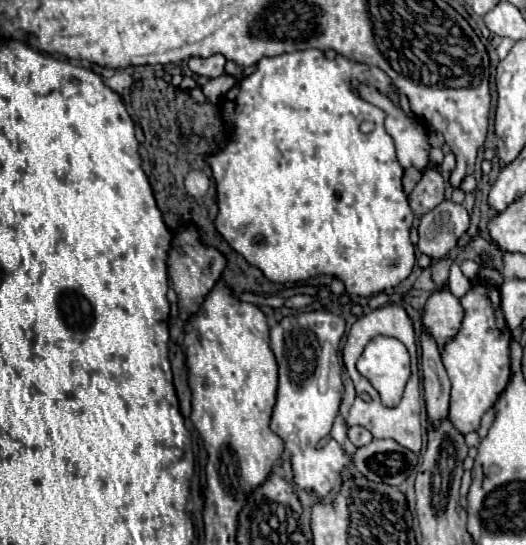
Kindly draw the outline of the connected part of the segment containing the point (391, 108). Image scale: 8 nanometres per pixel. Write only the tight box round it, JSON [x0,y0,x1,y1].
[356,84,432,172]

